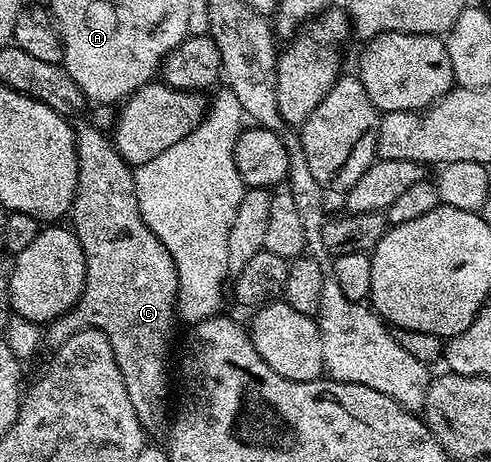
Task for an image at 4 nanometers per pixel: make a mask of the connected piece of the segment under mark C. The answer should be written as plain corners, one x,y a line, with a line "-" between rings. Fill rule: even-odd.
84,121
80,127
74,128
75,148
77,149
77,189
75,200
71,202
69,212
69,223
75,235
79,239
81,249
85,253
85,285
83,286
83,297
75,304
73,316
76,324
83,327
91,327
94,331
105,333
109,337
109,345
113,345
113,357
117,357
117,365
121,369
121,377
125,381
125,393
129,393
129,402
133,405
133,413
137,413
137,421
148,432
155,431
159,426
162,428
169,419
169,407
167,411
167,358
172,358
171,338
175,335
175,323
177,324
177,300
179,297
179,286
177,285
177,269
173,265
173,257
169,257
169,249
161,245
161,241
145,225
141,217
141,209
137,201
137,185
135,184
135,173
132,164
125,162
121,153
115,147
112,136
106,130
99,130
90,121

